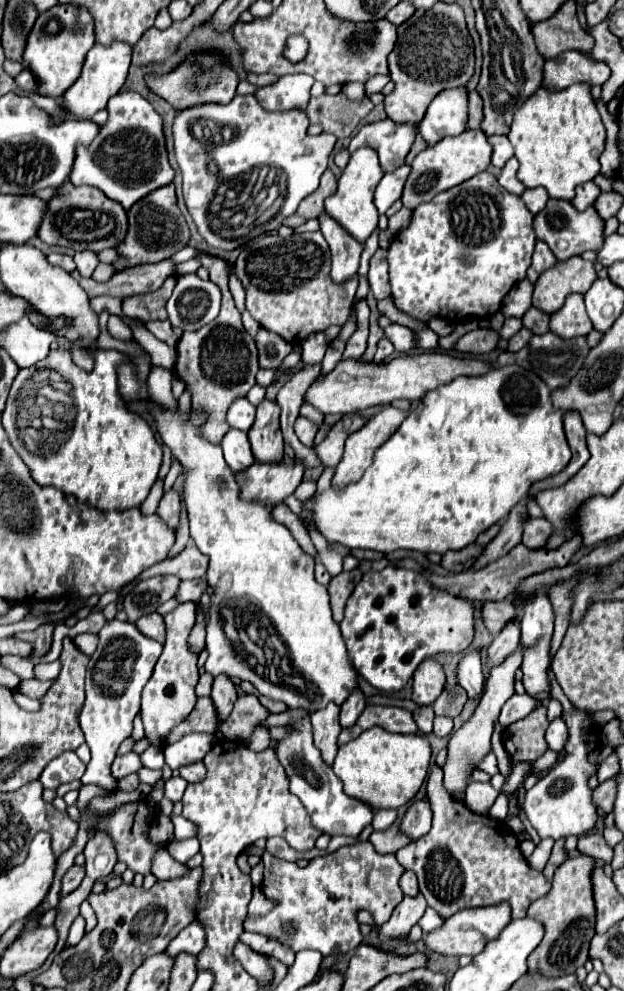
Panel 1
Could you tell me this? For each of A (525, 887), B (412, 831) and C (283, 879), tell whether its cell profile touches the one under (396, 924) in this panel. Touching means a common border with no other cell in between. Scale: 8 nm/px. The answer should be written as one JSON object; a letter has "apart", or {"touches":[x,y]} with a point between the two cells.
{"A":{"touches":[423,897]},"B":"apart","C":{"touches":[393,910]}}

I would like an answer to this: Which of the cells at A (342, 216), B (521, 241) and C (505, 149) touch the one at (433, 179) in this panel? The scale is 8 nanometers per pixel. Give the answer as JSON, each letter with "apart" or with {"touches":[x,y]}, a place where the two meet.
{"A":"apart","B":{"touches":[449,188]},"C":{"touches":[492,148]}}

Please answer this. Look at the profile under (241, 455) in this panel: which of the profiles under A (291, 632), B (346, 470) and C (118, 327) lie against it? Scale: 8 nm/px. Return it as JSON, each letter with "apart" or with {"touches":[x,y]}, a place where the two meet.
{"A":{"touches":[225,460]},"B":"apart","C":"apart"}

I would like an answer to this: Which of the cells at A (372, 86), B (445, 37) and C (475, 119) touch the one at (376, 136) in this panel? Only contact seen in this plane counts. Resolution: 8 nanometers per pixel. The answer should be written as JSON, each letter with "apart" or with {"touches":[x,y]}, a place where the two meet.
{"A":"apart","B":{"touches":[401,123]},"C":"apart"}

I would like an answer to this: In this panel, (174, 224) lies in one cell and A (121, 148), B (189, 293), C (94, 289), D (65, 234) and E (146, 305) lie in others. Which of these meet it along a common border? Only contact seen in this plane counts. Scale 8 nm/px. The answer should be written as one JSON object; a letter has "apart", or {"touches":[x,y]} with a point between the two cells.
{"A":{"touches":[147,194]},"B":"apart","C":{"touches":[142,263]},"D":{"touches":[127,229]},"E":"apart"}

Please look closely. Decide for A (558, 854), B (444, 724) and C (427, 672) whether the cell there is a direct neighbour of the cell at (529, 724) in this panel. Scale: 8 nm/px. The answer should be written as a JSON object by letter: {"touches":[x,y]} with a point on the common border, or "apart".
{"A":"apart","B":"apart","C":"apart"}

